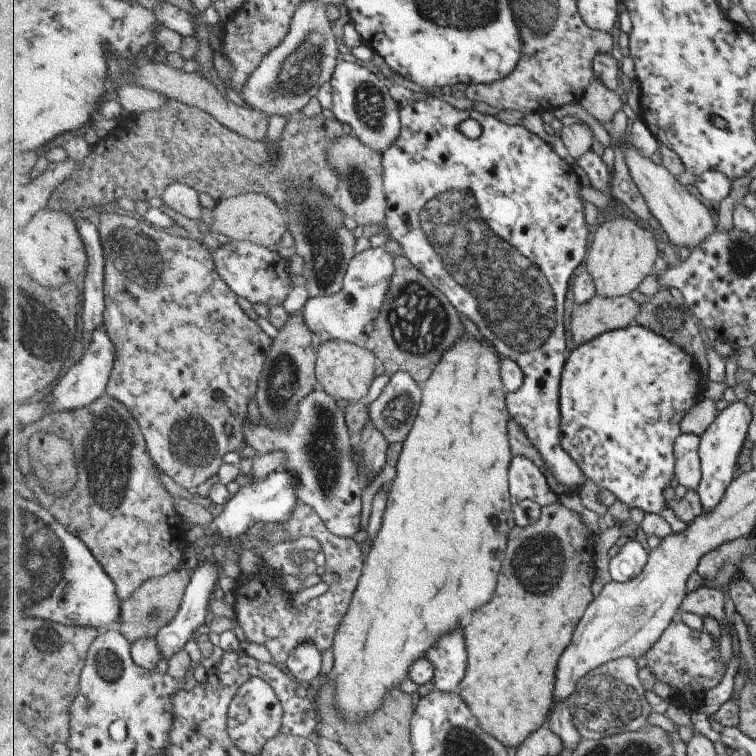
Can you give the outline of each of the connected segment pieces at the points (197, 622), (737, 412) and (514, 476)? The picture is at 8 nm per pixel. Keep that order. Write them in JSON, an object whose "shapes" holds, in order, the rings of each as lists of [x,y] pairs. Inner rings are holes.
{"shapes":[[[[201,562],[191,573],[192,579],[190,585],[187,587],[186,596],[182,602],[182,608],[179,609],[178,616],[174,621],[171,621],[167,626],[164,626],[156,637],[161,652],[165,659],[171,658],[174,654],[180,653],[187,642],[193,638],[195,632],[204,630],[205,620],[209,614],[209,602],[213,600],[213,590],[218,586],[219,582],[219,568],[211,562]]],[[[735,401],[731,406],[719,412],[715,422],[701,437],[699,452],[702,460],[702,479],[697,490],[704,506],[703,513],[711,512],[717,508],[727,489],[736,479],[737,460],[743,452],[743,444],[750,433],[750,424],[753,420],[752,408],[748,408],[747,404],[743,404],[743,401]]],[[[523,455],[514,457],[511,463],[510,492],[515,505],[531,499],[549,506],[560,500],[559,495],[549,488],[549,482],[539,465]]]]}

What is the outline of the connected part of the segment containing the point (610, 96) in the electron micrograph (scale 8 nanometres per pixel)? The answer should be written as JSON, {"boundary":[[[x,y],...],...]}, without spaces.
{"boundary":[[[596,79],[588,86],[580,103],[606,128],[623,108],[619,92],[611,91],[601,80]]]}

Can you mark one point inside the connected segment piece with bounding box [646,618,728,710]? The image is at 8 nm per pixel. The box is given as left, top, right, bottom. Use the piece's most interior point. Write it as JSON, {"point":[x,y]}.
{"point":[689,660]}

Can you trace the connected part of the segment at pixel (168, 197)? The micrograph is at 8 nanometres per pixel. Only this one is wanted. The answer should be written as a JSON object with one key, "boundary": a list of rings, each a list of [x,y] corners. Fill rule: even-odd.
{"boundary":[[[173,183],[163,192],[161,199],[164,204],[196,222],[203,218],[203,206],[199,200],[199,191],[190,184]]]}

